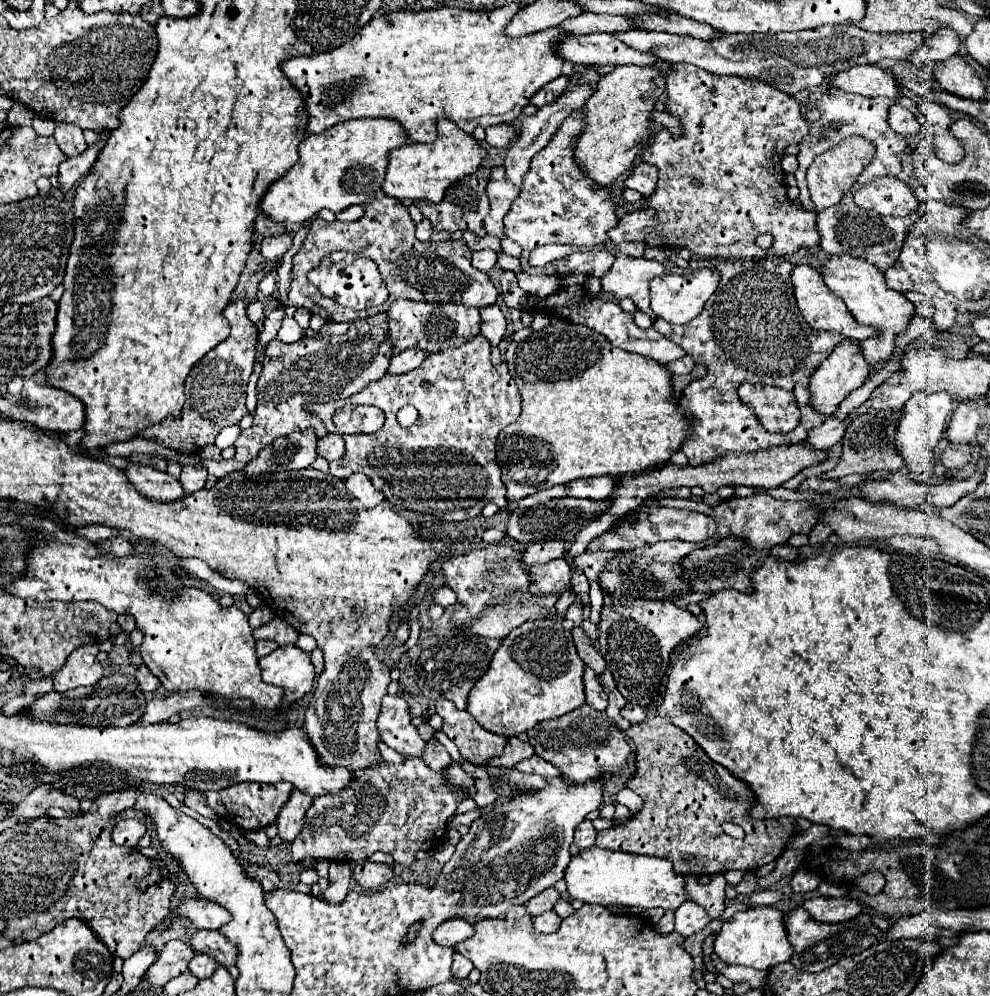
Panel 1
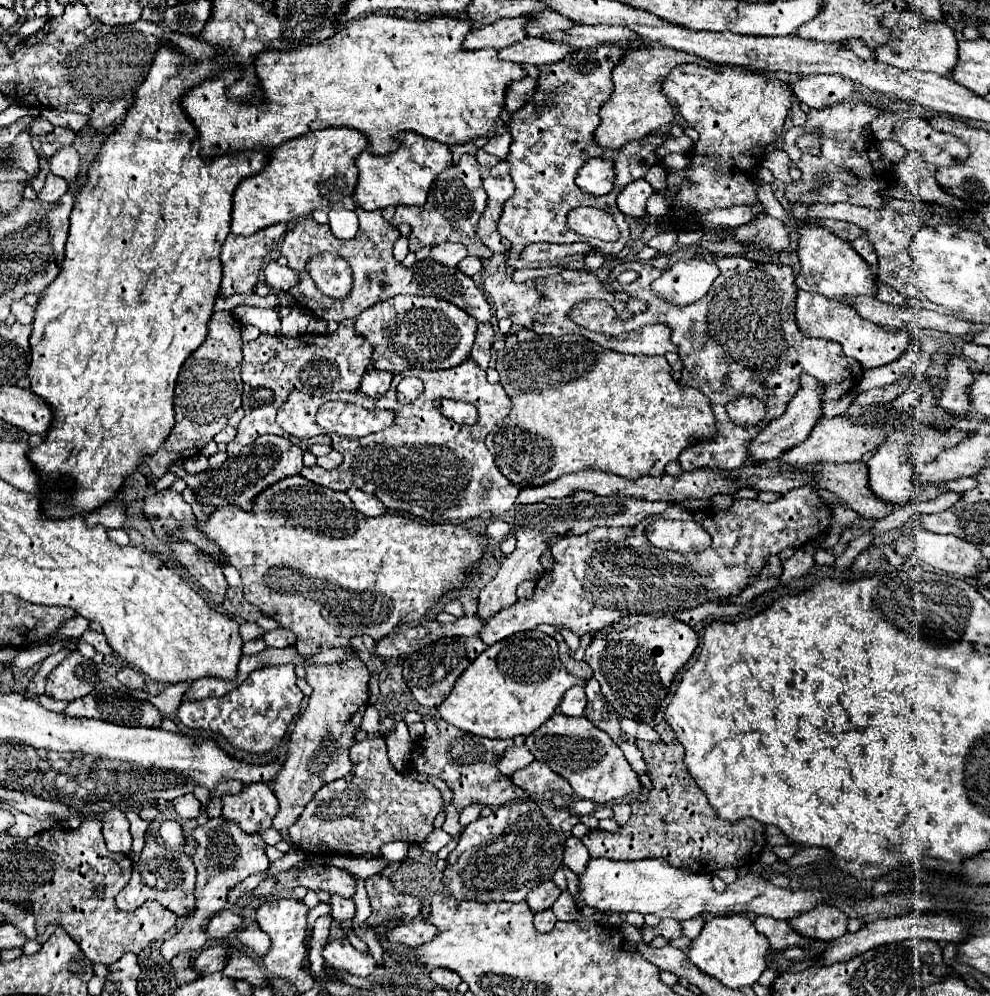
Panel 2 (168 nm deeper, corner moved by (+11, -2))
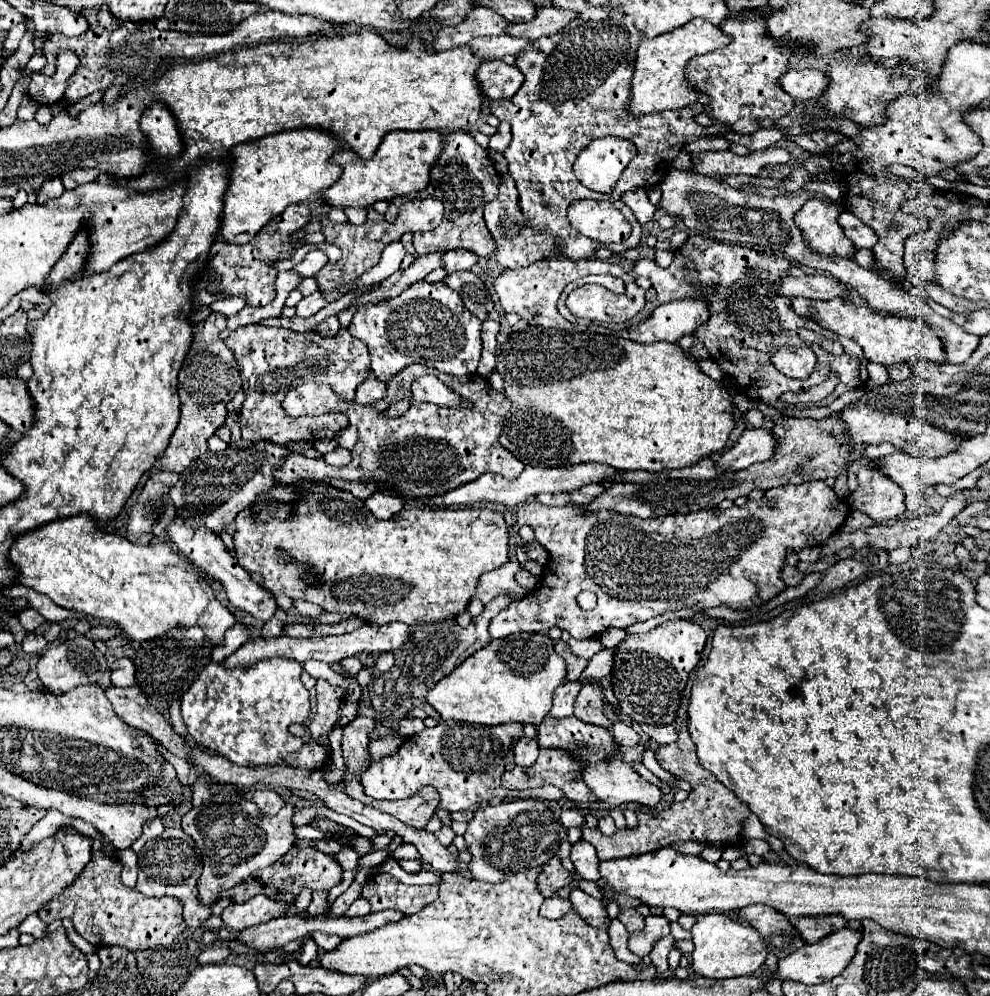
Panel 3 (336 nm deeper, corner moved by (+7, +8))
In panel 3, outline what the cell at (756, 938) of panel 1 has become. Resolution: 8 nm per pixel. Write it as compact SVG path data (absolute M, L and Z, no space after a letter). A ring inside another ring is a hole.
M708 913L700 915L694 923L692 941L694 951L690 955L690 969L708 979L730 979L730 977L744 977L756 973L766 961L766 945L756 929L750 925L740 925L740 921L732 921L726 915Z

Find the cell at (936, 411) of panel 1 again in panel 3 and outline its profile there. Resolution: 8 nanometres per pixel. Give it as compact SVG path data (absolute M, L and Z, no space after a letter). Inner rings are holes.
M872 469L858 471L858 489L848 497L848 501L856 511L872 517L876 525L896 519L906 511L904 491L896 487L896 483L888 481L888 477L872 473Z

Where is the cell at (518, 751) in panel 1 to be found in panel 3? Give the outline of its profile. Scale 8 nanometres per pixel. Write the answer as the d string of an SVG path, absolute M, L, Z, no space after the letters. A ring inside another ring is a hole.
M522 737L518 743L516 743L516 763L520 767L530 767L536 763L538 759L538 741L536 739L528 739L528 737Z

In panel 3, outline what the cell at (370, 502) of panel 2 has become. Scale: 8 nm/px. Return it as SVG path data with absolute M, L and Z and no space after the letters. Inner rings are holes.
M372 495L372 501L366 501L366 507L372 511L376 519L390 519L392 515L404 509L404 501L392 495Z

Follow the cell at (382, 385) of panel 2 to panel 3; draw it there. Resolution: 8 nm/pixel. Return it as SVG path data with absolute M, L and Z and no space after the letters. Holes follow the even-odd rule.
M368 379L364 381L364 385L360 385L360 389L356 391L356 403L358 405L372 405L380 399L386 397L386 383L376 381L376 379Z

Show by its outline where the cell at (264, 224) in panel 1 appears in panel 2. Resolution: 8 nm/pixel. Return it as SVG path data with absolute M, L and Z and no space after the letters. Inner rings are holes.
M280 223L280 225L270 225L270 227L264 227L262 231L256 231L254 235L248 235L248 237L242 237L242 235L234 235L230 233L222 245L222 265L224 265L224 275L222 275L222 289L220 293L222 295L234 295L234 293L250 293L258 281L258 275L260 275L260 269L262 269L262 263L264 263L264 257L272 251L272 247L276 245L276 241L284 235L286 231L286 225Z

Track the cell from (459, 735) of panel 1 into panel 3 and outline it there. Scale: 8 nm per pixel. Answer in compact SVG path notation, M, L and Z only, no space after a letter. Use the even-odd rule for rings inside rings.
M440 721L432 729L424 729L418 735L408 737L394 755L382 757L378 763L370 765L362 773L364 793L372 799L408 799L416 795L422 787L430 785L438 791L438 809L444 811L464 811L488 803L492 797L504 801L512 799L540 799L540 801L560 801L564 793L548 785L544 789L526 791L506 791L500 787L500 779L506 771L514 769L514 745L524 735L520 723L504 723L496 727L468 725L460 721Z

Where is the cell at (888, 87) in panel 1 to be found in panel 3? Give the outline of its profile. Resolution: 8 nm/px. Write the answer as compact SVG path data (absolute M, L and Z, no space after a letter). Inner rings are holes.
M800 69L800 71L786 71L784 77L780 77L780 87L792 97L792 99L816 99L820 93L824 93L828 83L828 77L822 71L816 69Z

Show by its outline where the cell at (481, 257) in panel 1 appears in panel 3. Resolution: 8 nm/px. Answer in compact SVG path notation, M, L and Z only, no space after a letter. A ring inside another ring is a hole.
M446 251L446 253L442 253L442 267L448 273L472 269L476 265L476 261L478 261L478 257L474 253L468 253L468 251Z

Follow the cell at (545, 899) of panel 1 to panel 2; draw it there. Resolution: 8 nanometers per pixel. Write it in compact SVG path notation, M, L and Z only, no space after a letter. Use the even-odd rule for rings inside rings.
M546 881L546 883L540 883L538 887L534 887L528 893L526 903L528 903L532 913L538 913L538 911L550 909L552 903L558 899L558 895L560 895L560 889L552 881Z

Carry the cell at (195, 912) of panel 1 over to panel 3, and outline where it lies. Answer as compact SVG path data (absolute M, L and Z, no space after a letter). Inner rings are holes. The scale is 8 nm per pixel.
M256 895L246 903L228 905L222 913L222 921L230 931L238 933L238 931L244 931L246 927L266 923L286 913L288 913L288 903L272 901L266 895Z

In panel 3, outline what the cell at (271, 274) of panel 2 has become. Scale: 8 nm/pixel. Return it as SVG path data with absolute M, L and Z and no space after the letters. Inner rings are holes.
M314 249L294 267L294 271L302 273L302 277L314 277L326 263L328 263L326 253L320 251L320 249Z

